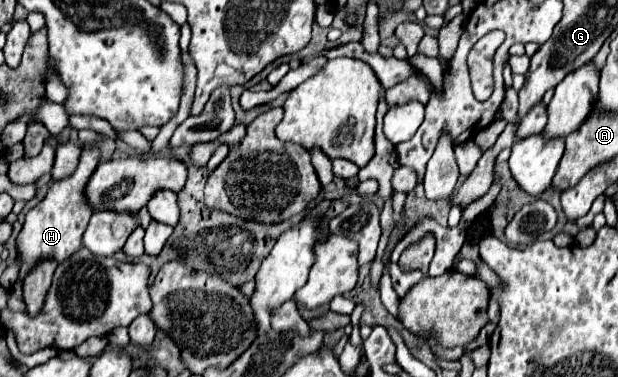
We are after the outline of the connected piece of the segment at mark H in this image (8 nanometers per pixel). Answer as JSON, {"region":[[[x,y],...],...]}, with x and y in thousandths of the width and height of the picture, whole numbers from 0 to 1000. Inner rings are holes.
{"region":[[[134,390],[131,395],[131,416],[128,416],[128,438],[118,454],[118,464],[99,475],[99,480],[86,480],[79,491],[76,517],[70,523],[70,533],[63,533],[40,576],[40,597],[28,629],[28,660],[34,676],[34,719],[31,729],[40,735],[40,724],[66,687],[73,682],[86,682],[89,692],[99,698],[99,687],[108,687],[112,676],[118,676],[128,655],[131,655],[131,629],[134,613],[147,581],[150,554],[141,538],[138,523],[138,496],[141,480],[147,475],[150,454],[160,438],[160,390]]]}

